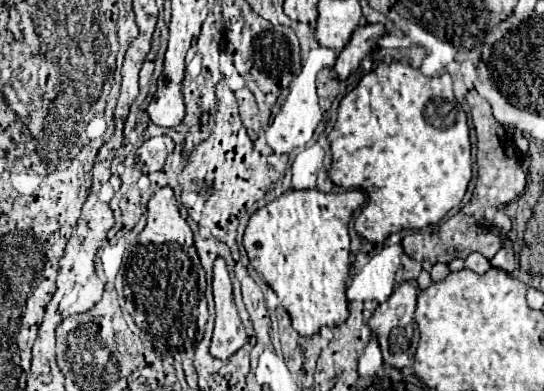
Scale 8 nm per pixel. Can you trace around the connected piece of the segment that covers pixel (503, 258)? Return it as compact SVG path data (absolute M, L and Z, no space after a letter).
M506 241L506 247L498 251L498 255L494 257L494 267L504 269L506 273L512 273L517 268L516 257L512 251L512 241Z

